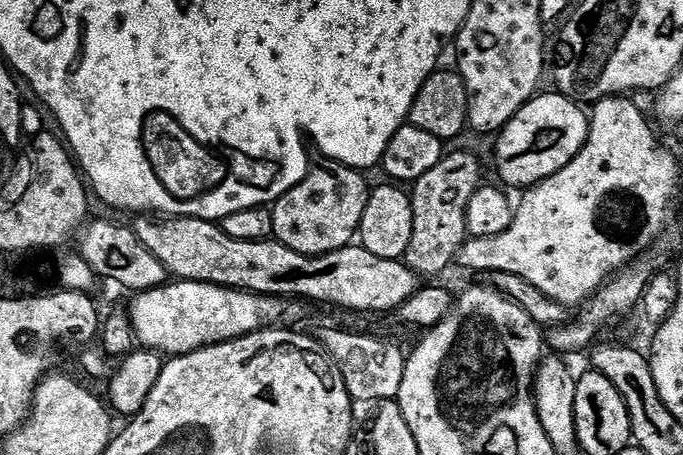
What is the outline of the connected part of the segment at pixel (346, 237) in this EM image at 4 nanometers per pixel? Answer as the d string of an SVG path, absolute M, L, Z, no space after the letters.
M344 164L328 167L332 168L313 167L301 184L294 186L288 195L271 205L273 237L303 256L325 256L340 248L349 247L357 239L363 211L366 210L370 185L360 177L363 175L357 169L347 168Z

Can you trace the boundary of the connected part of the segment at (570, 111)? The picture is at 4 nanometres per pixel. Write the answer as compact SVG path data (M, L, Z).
M542 92L534 96L497 135L494 160L501 180L512 188L527 190L536 187L548 177L556 176L580 153L582 146L588 140L589 119L589 115L581 105L559 92L553 94Z

